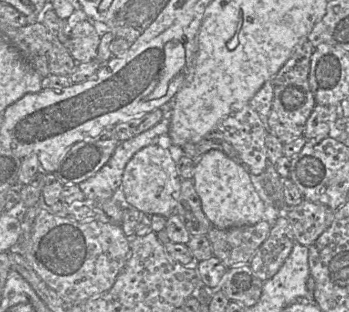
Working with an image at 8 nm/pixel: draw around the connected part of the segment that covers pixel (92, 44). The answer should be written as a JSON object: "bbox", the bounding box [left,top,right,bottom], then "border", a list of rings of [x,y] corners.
{"bbox":[68,18,102,63],"border":[[[87,18],[72,22],[68,49],[77,63],[96,59],[102,33]]]}

